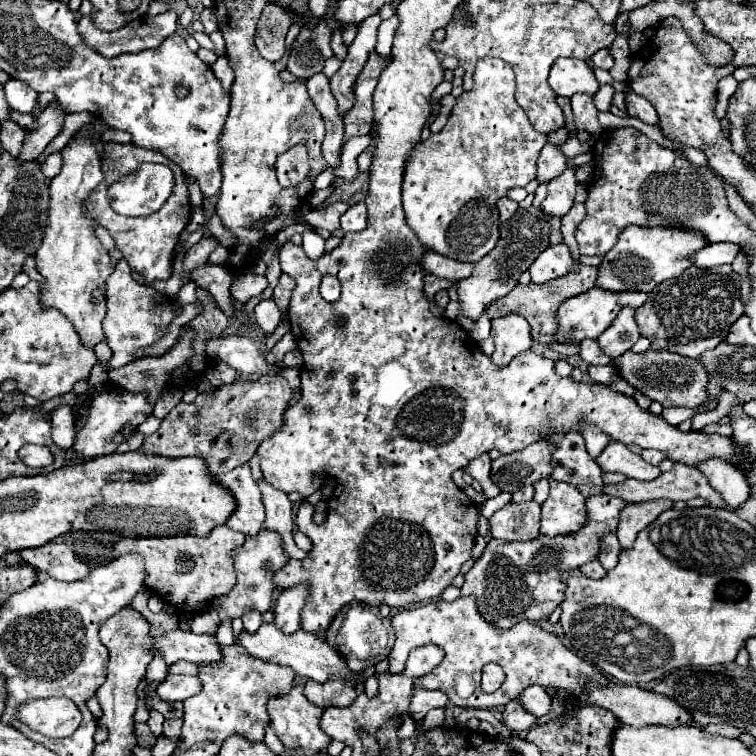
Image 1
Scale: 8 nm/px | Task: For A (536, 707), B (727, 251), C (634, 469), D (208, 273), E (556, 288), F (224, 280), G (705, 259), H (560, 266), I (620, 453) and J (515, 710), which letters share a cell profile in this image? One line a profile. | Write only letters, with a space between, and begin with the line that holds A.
A
B G
C I
D F
E
H
J

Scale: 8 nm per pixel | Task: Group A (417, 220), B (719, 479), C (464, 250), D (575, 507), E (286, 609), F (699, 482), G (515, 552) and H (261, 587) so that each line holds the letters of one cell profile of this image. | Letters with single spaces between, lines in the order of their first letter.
A C
B
D
E
F
G
H

